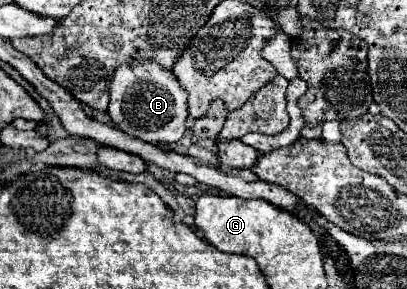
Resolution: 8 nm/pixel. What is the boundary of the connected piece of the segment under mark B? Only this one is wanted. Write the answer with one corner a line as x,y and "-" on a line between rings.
147,60
119,66
113,74
109,96
111,100
107,112
111,122
125,134
141,138
149,144
171,144
183,136
187,120
187,94
183,94
183,88
173,72
165,70
157,62

